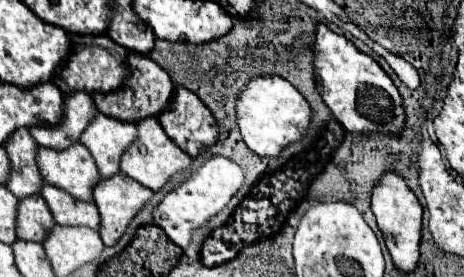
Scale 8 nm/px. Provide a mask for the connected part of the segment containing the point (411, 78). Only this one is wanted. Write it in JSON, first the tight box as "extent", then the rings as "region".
{"extent":[373,43,421,89],"region":[[[373,43],[373,51],[379,53],[379,55],[391,65],[391,69],[397,73],[397,77],[399,77],[409,89],[417,89],[417,87],[419,87],[421,79],[419,79],[419,73],[417,73],[417,69],[415,69],[413,65],[409,65],[409,63],[407,63],[405,59],[401,59],[399,55],[389,53],[387,49],[383,49],[383,47],[377,45],[377,43]]]}

